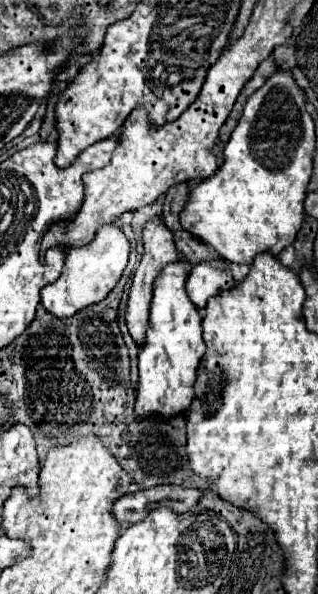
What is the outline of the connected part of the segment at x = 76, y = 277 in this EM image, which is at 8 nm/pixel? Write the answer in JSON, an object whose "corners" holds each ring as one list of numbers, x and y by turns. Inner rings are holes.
{"corners":[[104,224,98,228,92,242,86,246,74,246,68,250,66,264,56,282,42,288,42,304,48,312,58,318,76,314,78,310,96,304,108,296,108,292,118,284,130,256,130,242,124,236,122,228,116,224]]}

